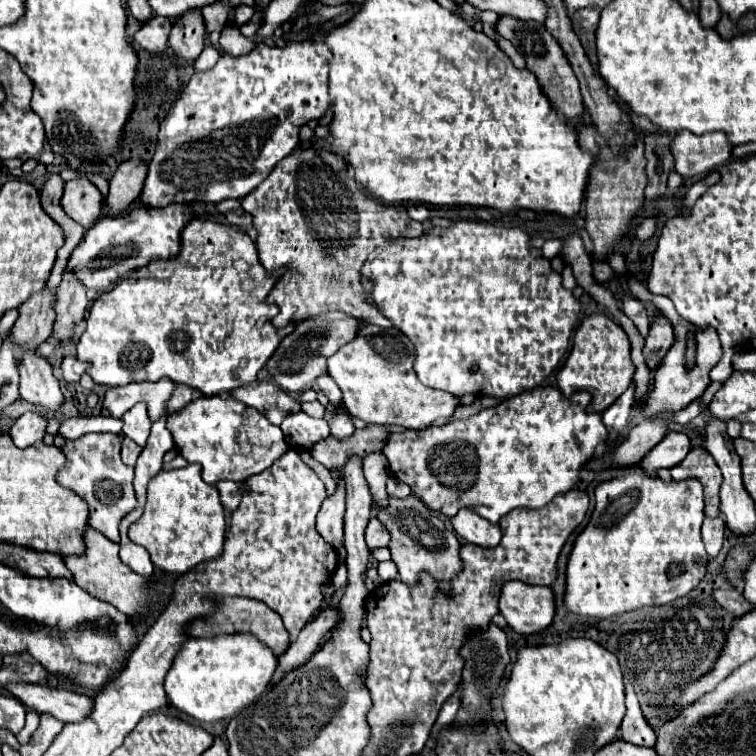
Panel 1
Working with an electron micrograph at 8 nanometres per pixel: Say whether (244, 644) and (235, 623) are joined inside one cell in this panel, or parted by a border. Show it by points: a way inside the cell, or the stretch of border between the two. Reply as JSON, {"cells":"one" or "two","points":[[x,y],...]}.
{"cells":"two","points":[[199,638],[250,634],[258,638],[259,642],[262,642],[266,647],[269,647],[272,653],[274,653],[275,658],[278,658]]}

